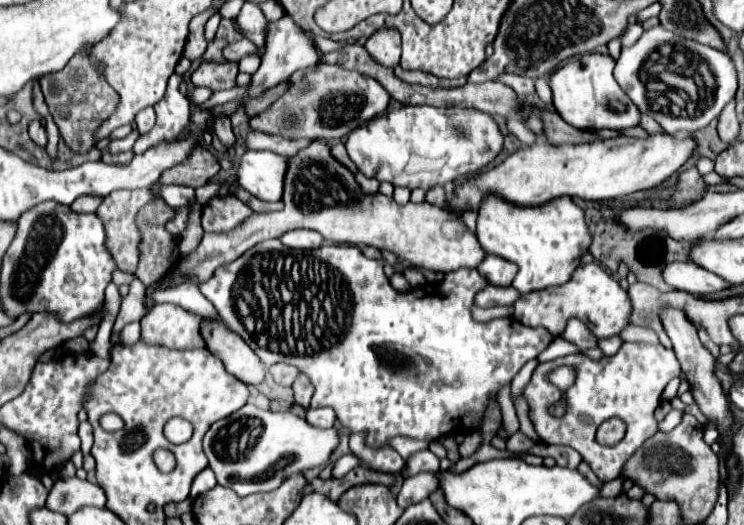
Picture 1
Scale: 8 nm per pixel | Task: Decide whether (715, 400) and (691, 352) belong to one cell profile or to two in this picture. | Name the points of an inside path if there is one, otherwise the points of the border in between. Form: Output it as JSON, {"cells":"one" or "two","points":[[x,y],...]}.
{"cells":"one","points":[[700,369]]}

